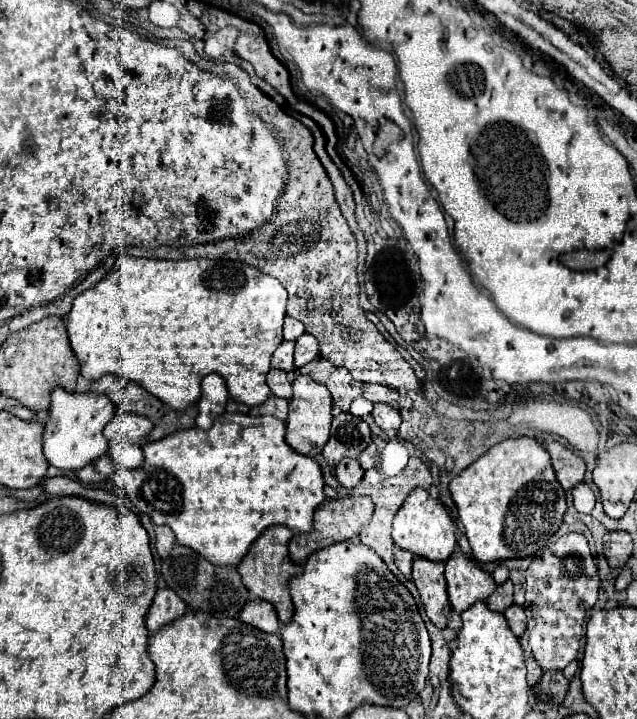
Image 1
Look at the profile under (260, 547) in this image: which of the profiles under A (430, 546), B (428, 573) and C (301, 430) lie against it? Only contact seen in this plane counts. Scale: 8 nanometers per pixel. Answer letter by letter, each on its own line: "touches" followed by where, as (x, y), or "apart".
A: apart
B: apart
C: apart

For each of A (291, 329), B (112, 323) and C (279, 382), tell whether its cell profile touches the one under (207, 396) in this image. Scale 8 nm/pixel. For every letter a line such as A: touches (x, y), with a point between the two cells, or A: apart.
A: apart
B: touches (220, 377)
C: apart

